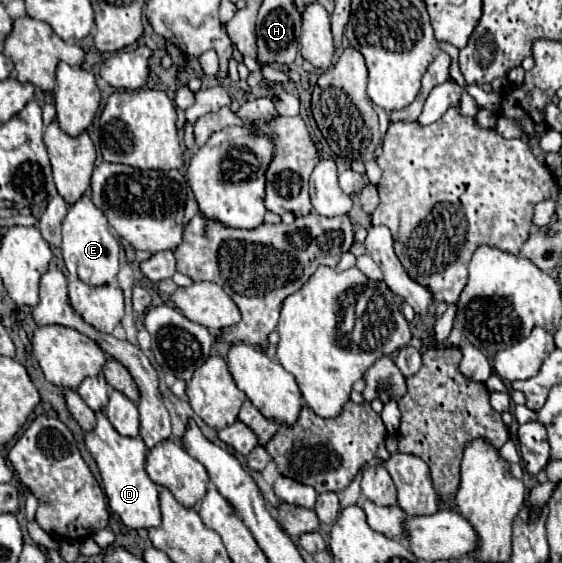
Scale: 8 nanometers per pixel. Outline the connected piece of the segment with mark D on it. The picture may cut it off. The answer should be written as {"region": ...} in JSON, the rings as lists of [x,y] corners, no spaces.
{"region":[[[96,411],[96,427],[84,435],[84,443],[100,469],[108,505],[114,513],[120,515],[122,523],[130,529],[158,527],[160,525],[158,487],[152,483],[152,479],[144,469],[146,453],[148,453],[144,441],[140,437],[124,437],[116,433],[108,417],[102,411]]]}

